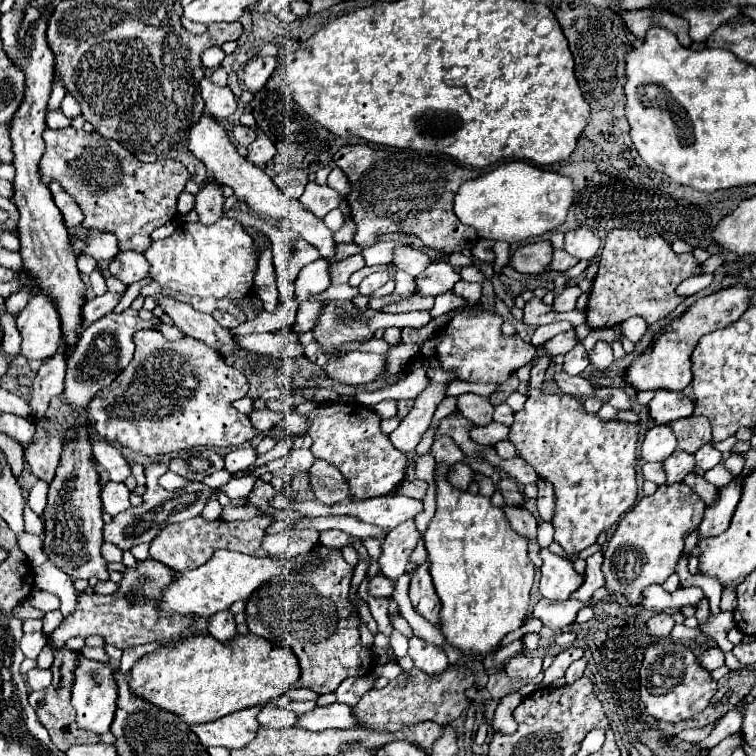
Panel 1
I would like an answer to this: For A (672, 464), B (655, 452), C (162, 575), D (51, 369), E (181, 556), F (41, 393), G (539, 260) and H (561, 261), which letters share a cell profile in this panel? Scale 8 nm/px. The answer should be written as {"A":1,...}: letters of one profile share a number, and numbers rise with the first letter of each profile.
{"A":1,"B":2,"C":3,"D":4,"E":5,"F":4,"G":6,"H":7}

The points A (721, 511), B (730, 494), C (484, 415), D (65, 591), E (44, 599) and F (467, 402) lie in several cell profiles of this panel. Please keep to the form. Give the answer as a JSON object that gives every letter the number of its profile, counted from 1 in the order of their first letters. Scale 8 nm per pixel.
{"A":1,"B":1,"C":2,"D":3,"E":4,"F":2}

